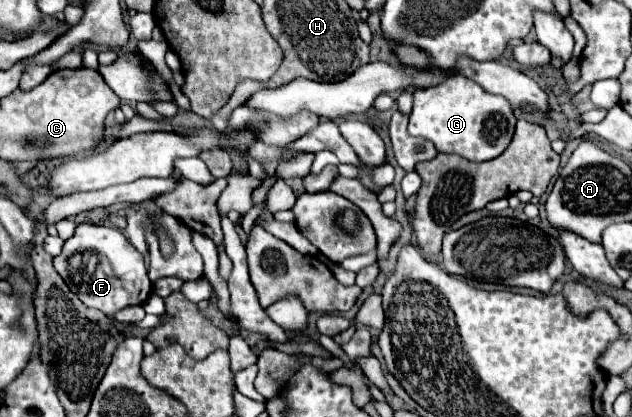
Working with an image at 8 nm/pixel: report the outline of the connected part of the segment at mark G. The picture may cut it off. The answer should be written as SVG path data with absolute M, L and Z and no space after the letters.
M452 76L440 86L414 90L414 106L410 112L408 134L434 142L438 152L458 154L470 162L486 162L500 156L514 134L516 116L502 96L494 96L474 80Z

